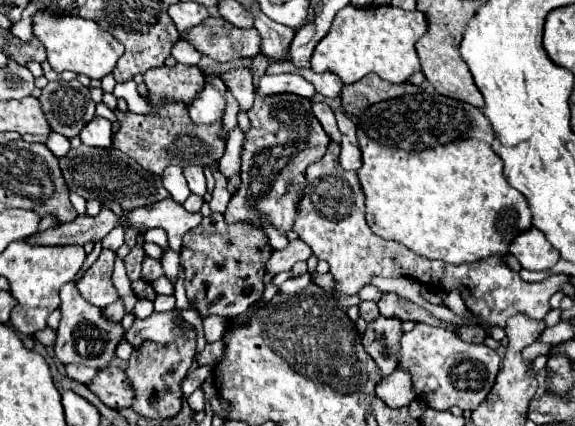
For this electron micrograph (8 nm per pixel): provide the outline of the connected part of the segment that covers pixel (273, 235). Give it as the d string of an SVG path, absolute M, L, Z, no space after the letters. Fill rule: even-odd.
M262 218L262 222L264 222L264 230L266 230L268 238L270 238L272 248L274 248L274 250L284 250L284 246L288 246L288 238L286 238L286 236L282 236L276 228L272 228L272 226L268 224L268 220L266 220L266 218Z

